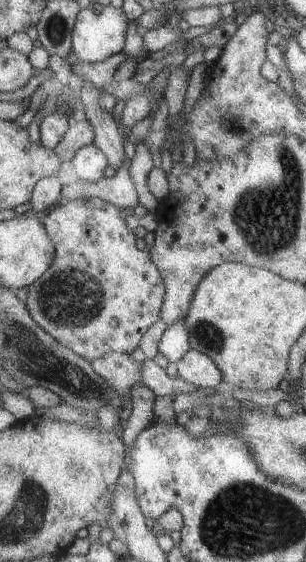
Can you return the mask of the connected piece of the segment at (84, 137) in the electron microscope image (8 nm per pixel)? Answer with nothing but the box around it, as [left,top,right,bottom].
[55,119,96,170]

